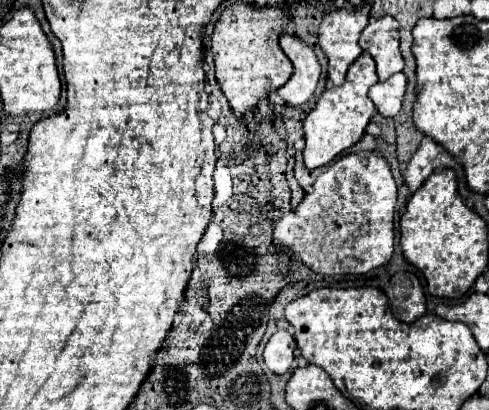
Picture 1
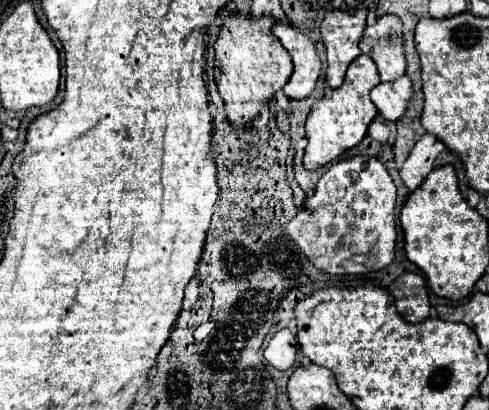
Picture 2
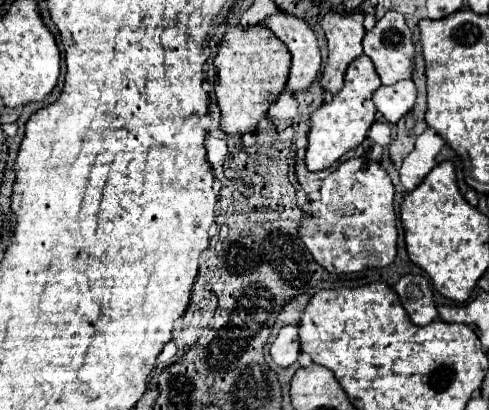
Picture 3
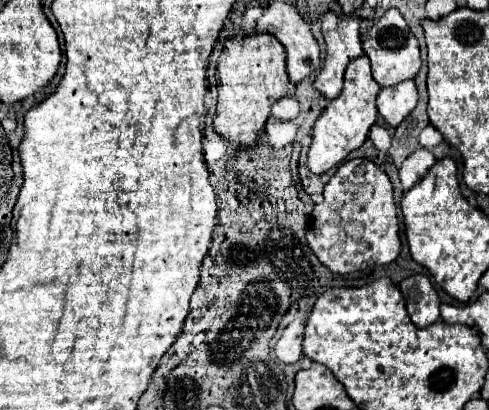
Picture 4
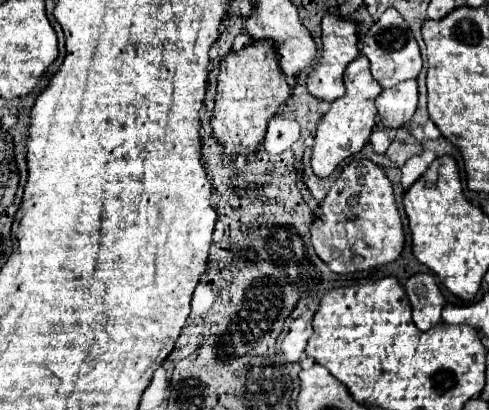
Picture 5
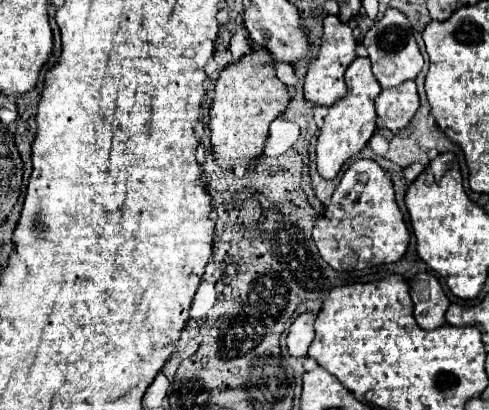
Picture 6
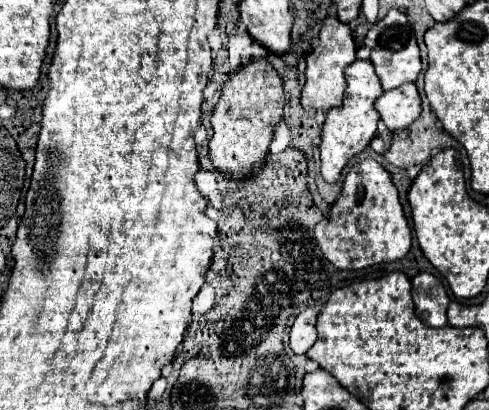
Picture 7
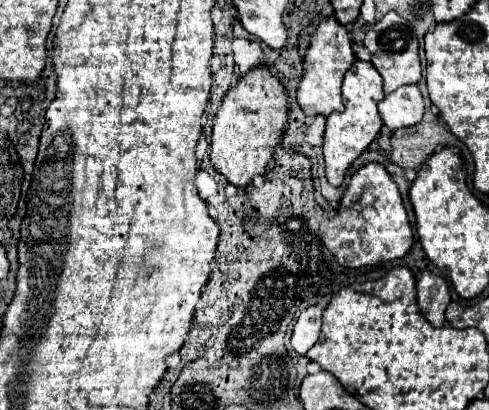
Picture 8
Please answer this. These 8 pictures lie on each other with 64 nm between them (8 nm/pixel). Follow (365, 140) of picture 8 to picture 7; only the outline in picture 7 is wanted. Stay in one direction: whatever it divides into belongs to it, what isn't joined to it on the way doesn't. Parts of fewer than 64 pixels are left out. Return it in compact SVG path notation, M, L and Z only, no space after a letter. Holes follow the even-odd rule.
M354 60L346 66L346 94L344 104L340 108L328 110L326 122L322 126L322 142L320 142L320 170L326 182L336 182L340 178L342 168L346 162L362 152L370 140L376 136L376 124L380 120L378 112L374 110L374 100L384 92L380 80L372 68L370 60Z

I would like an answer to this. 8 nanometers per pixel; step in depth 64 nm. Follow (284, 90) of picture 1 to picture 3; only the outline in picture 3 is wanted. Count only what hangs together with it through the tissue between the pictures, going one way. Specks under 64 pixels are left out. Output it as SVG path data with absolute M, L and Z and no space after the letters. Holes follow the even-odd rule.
M284 12L268 16L264 24L276 34L276 38L286 44L292 54L290 80L286 84L286 90L292 94L308 90L320 70L320 50L314 32L304 20Z

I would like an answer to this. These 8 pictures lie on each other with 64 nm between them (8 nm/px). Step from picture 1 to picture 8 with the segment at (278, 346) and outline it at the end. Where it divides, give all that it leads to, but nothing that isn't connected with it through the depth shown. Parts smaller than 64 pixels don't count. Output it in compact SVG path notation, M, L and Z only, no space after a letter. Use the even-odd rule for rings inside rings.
M310 306L300 312L292 330L292 348L298 354L306 354L318 342L320 318L322 318L320 306Z

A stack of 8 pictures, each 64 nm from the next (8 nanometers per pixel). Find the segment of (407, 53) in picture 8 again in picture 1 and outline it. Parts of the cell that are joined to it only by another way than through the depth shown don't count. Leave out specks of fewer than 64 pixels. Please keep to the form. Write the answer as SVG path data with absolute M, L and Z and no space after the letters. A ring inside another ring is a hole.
M384 16L370 22L360 34L360 46L372 54L380 80L386 80L404 68L398 50L398 28L400 26L392 16Z

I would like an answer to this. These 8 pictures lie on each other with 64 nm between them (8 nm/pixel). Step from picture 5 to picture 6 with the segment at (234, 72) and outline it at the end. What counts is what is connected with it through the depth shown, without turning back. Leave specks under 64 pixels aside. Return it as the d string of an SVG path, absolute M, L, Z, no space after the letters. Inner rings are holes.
M266 48L252 50L238 62L222 68L216 80L214 102L210 108L210 140L214 158L220 168L226 170L234 168L236 164L248 166L250 160L258 158L264 150L270 122L286 110L288 100L288 90L278 80L272 64L272 54Z

